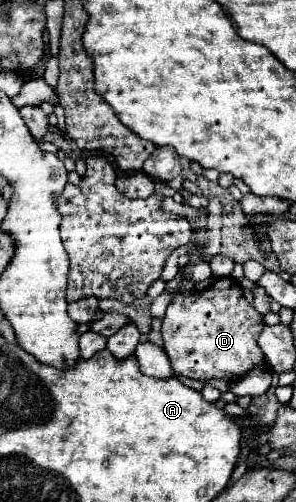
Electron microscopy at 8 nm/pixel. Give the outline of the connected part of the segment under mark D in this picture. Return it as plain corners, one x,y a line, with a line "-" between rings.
219,278
203,292
175,296
163,318
163,348
175,372
193,380
219,378
235,382
263,360
257,336
263,330
261,314
243,298
235,278

